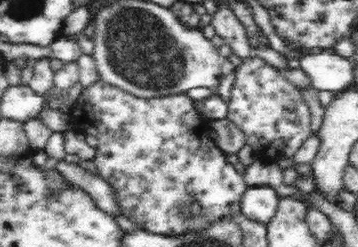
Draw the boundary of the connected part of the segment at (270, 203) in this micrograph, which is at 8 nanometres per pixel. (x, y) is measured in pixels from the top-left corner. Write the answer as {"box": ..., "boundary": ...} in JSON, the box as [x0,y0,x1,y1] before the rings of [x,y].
{"box":[240,186,279,224],"boundary":[[[270,186],[247,187],[240,200],[241,216],[266,224],[278,207],[279,195]]]}

